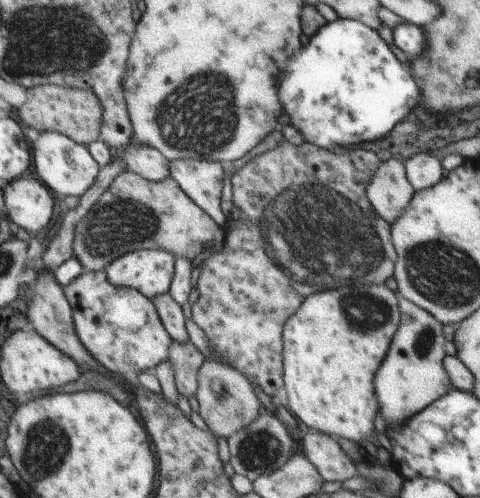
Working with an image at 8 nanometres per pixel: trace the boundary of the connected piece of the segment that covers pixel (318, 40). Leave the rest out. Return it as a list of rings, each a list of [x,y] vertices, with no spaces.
[[[338,18],[319,28],[310,42],[292,56],[278,96],[284,113],[290,116],[290,124],[304,135],[307,144],[336,150],[386,136],[416,108],[420,90],[410,70],[396,60],[386,41],[375,30],[352,19]]]

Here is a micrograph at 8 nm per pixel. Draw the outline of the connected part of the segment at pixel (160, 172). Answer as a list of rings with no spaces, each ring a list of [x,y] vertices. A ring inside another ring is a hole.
[[[137,143],[129,144],[122,150],[120,156],[125,162],[125,170],[130,169],[132,172],[143,176],[151,181],[161,181],[171,176],[169,171],[169,160],[159,151],[146,145],[138,145]]]

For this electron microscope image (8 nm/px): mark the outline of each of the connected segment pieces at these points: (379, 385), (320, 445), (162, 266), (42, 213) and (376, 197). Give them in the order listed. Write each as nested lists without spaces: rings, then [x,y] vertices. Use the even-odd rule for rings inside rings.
[[[402,297],[399,299],[401,321],[393,336],[382,364],[374,378],[379,411],[390,425],[399,429],[407,418],[420,412],[430,402],[444,396],[452,389],[443,360],[447,354],[443,324],[429,312]]]
[[[310,429],[301,438],[306,458],[314,464],[325,481],[344,482],[359,474],[356,465],[335,437]]]
[[[142,248],[113,260],[104,271],[113,285],[137,290],[152,300],[169,292],[175,256],[164,249]]]
[[[28,174],[3,188],[3,201],[14,228],[24,228],[28,233],[43,232],[54,212],[52,191]]]
[[[388,159],[379,164],[365,193],[378,216],[392,226],[410,204],[415,191],[408,180],[405,163]]]

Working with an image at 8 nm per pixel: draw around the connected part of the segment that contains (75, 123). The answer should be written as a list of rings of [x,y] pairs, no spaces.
[[[46,83],[27,89],[26,100],[19,106],[18,116],[35,133],[56,131],[69,136],[74,142],[88,146],[100,139],[102,105],[90,89]]]

